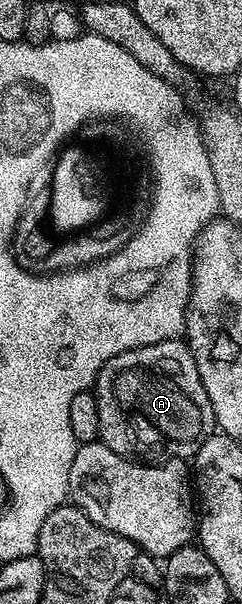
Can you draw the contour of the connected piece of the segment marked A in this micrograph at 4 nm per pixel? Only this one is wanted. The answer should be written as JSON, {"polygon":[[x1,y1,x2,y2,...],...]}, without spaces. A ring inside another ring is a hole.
{"polygon":[[185,340,152,343,148,347,136,347,132,351,124,351,124,355,116,355,116,359,108,359,104,367,98,372,96,382,96,396,100,411,99,438,103,445,107,445,116,455,137,459,143,463,161,463,167,459,190,459,197,453,198,448,213,437,216,432,216,422,212,411,212,399,208,399,208,391,204,391,204,383,200,383,200,371,196,371,196,359,190,354,190,346]]}

